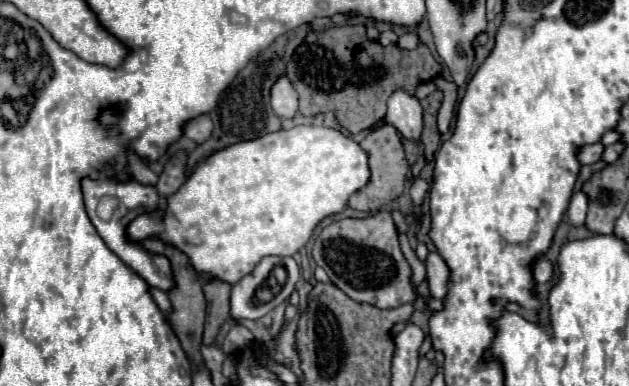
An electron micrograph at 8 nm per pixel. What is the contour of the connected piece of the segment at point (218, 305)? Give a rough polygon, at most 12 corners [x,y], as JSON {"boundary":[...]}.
{"boundary":[[210,278],[204,282],[208,302],[204,344],[216,342],[228,318],[232,284]]}

